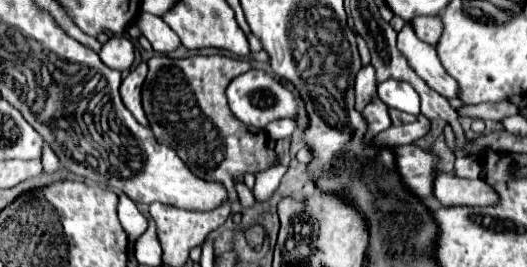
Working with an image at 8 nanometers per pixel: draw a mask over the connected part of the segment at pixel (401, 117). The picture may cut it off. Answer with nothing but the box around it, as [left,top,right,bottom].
[389,108,416,126]

